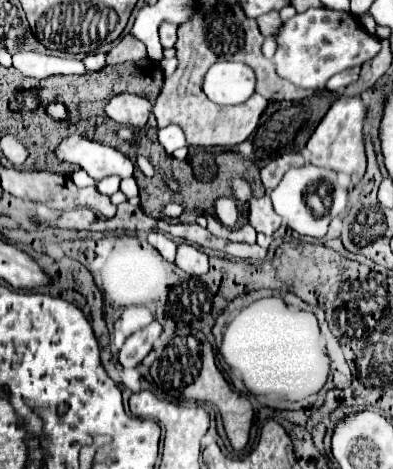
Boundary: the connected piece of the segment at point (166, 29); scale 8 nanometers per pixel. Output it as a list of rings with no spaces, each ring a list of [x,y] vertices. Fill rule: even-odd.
[[[163,22],[159,26],[159,36],[161,36],[163,48],[173,48],[177,42],[177,26],[171,22]]]

